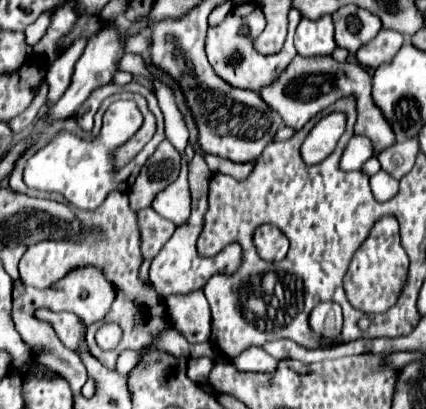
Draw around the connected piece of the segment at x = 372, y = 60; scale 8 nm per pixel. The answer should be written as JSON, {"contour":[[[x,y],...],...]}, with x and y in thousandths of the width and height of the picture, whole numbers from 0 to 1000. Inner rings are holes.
{"contour":[[[890,73],[885,93],[871,98],[866,108],[847,112],[838,127],[838,147],[857,161],[880,171],[885,161],[923,147],[923,137],[937,127],[937,117],[946,112],[951,93],[937,78],[923,73]]]}

